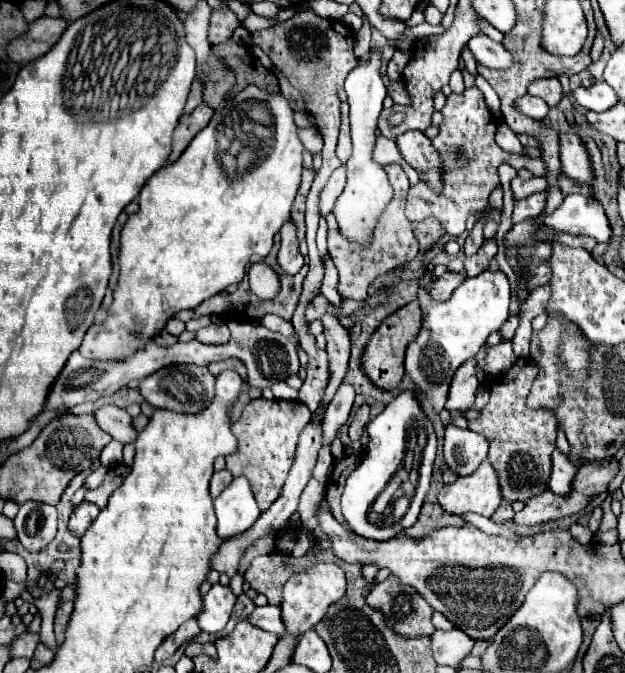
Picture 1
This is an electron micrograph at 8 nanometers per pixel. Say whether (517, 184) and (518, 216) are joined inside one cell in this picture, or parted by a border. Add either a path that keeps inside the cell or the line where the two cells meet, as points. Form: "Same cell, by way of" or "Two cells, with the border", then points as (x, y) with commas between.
Two cells, with the border (516, 202), (519, 202), (524, 198), (529, 198), (532, 194), (539, 194), (547, 191)

